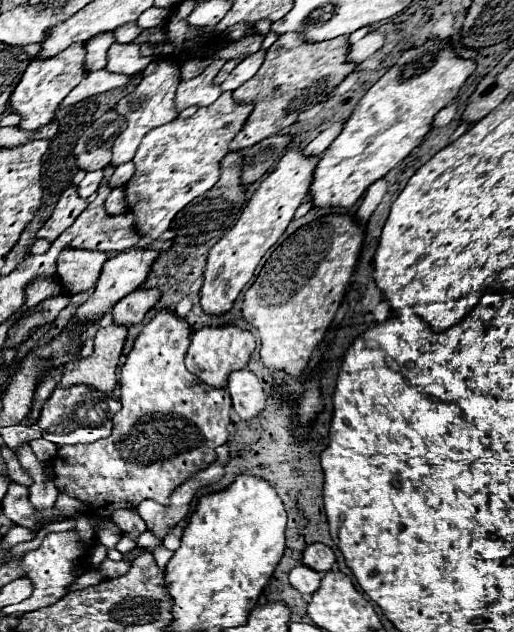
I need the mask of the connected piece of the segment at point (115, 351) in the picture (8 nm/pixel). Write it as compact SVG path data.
M107 325L101 327L95 335L93 353L85 359L71 361L63 367L63 377L59 387L71 385L91 385L103 393L109 393L117 383L117 363L121 357L121 349L127 337L127 327L123 325Z

